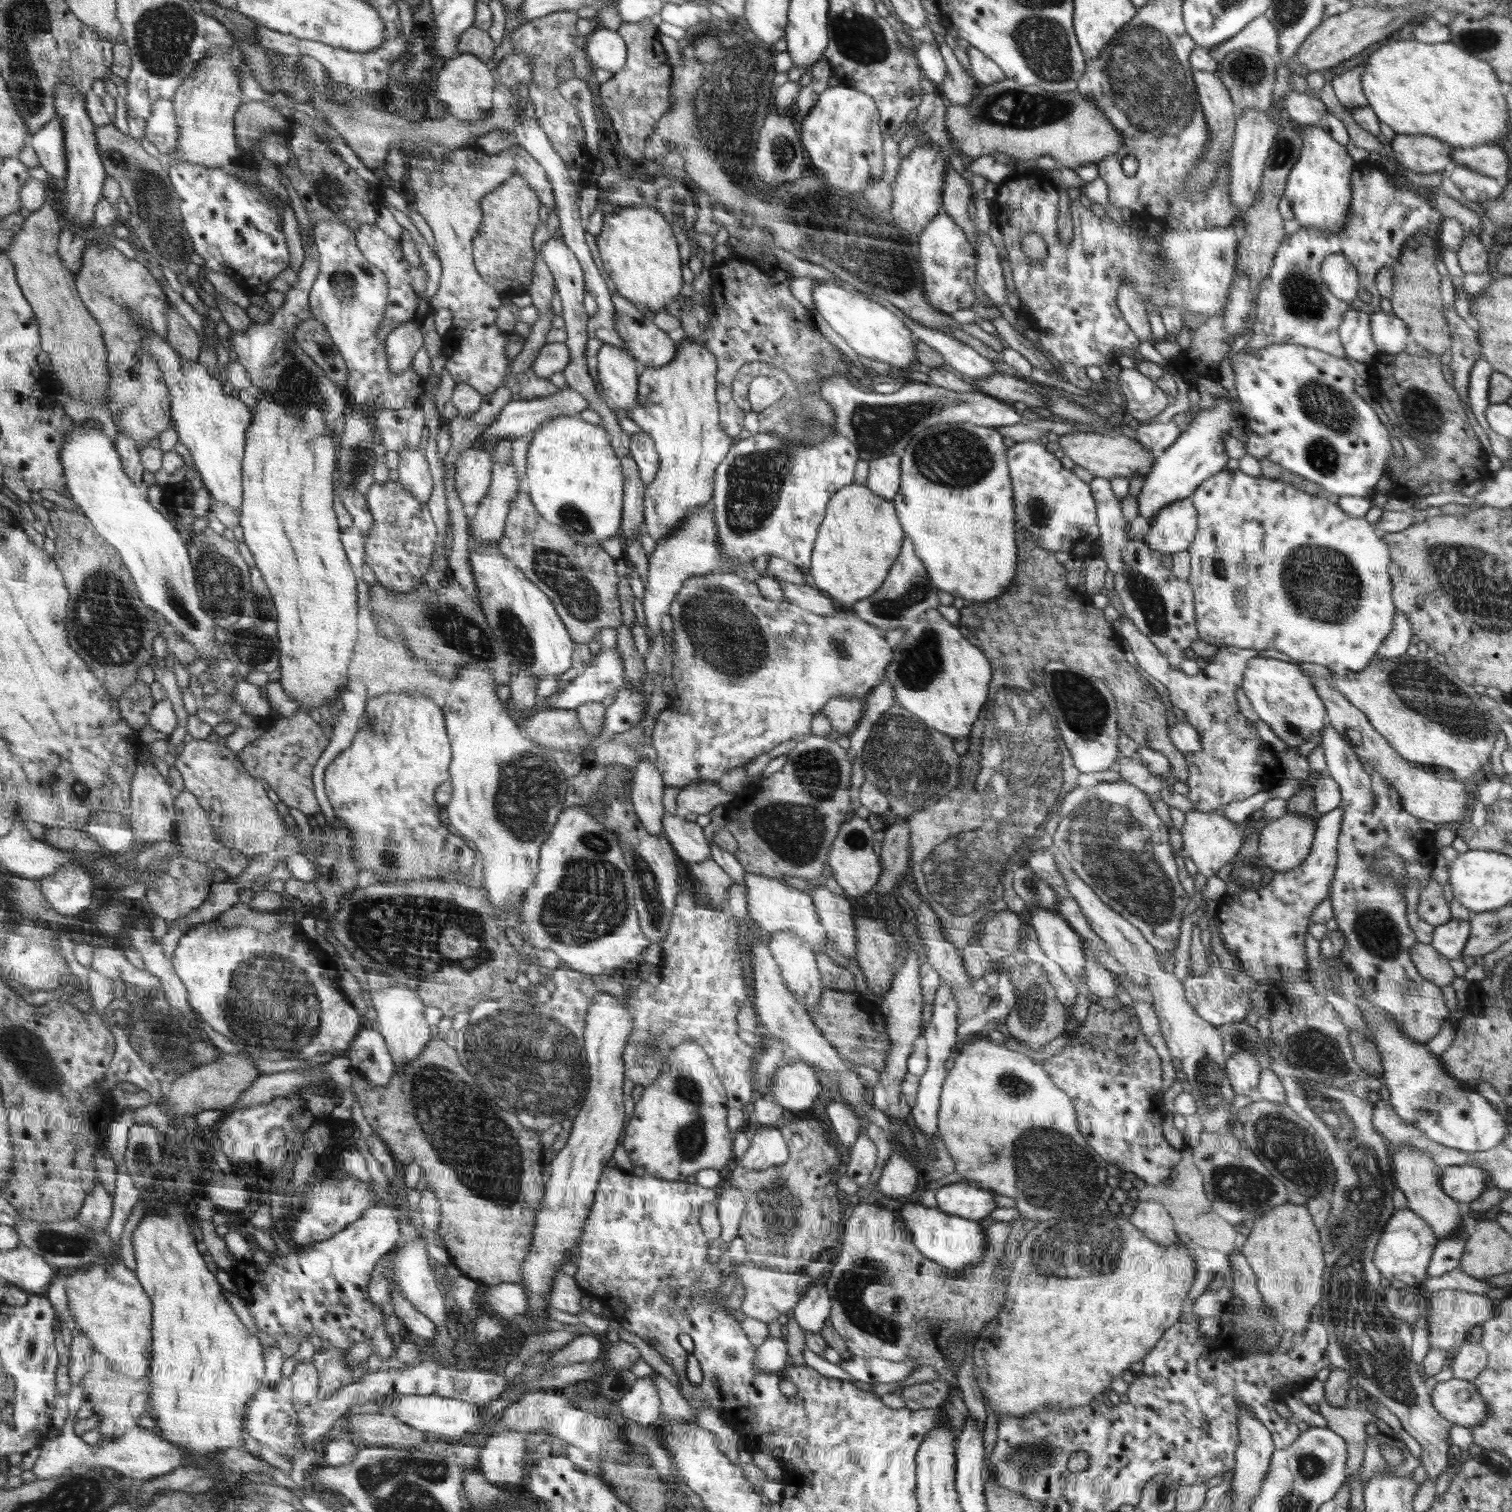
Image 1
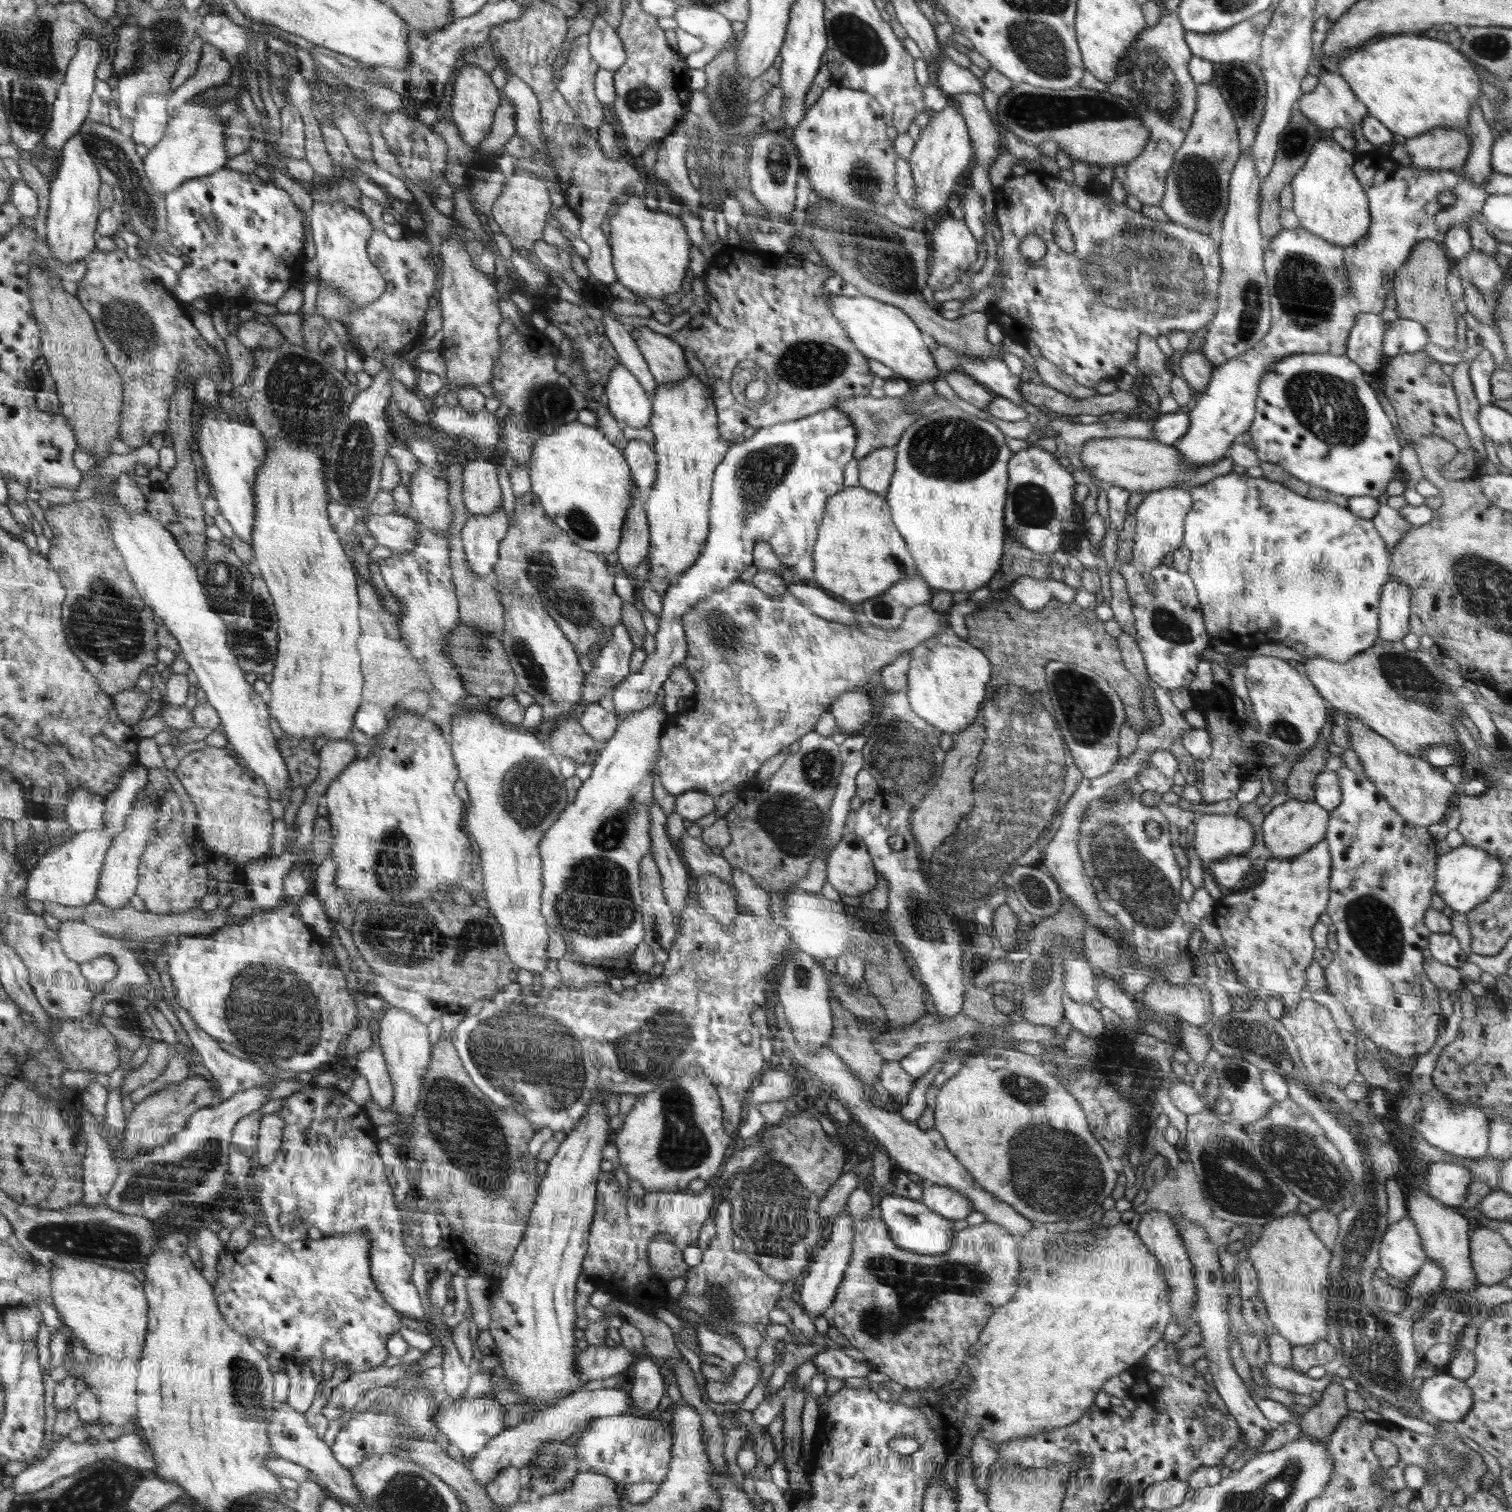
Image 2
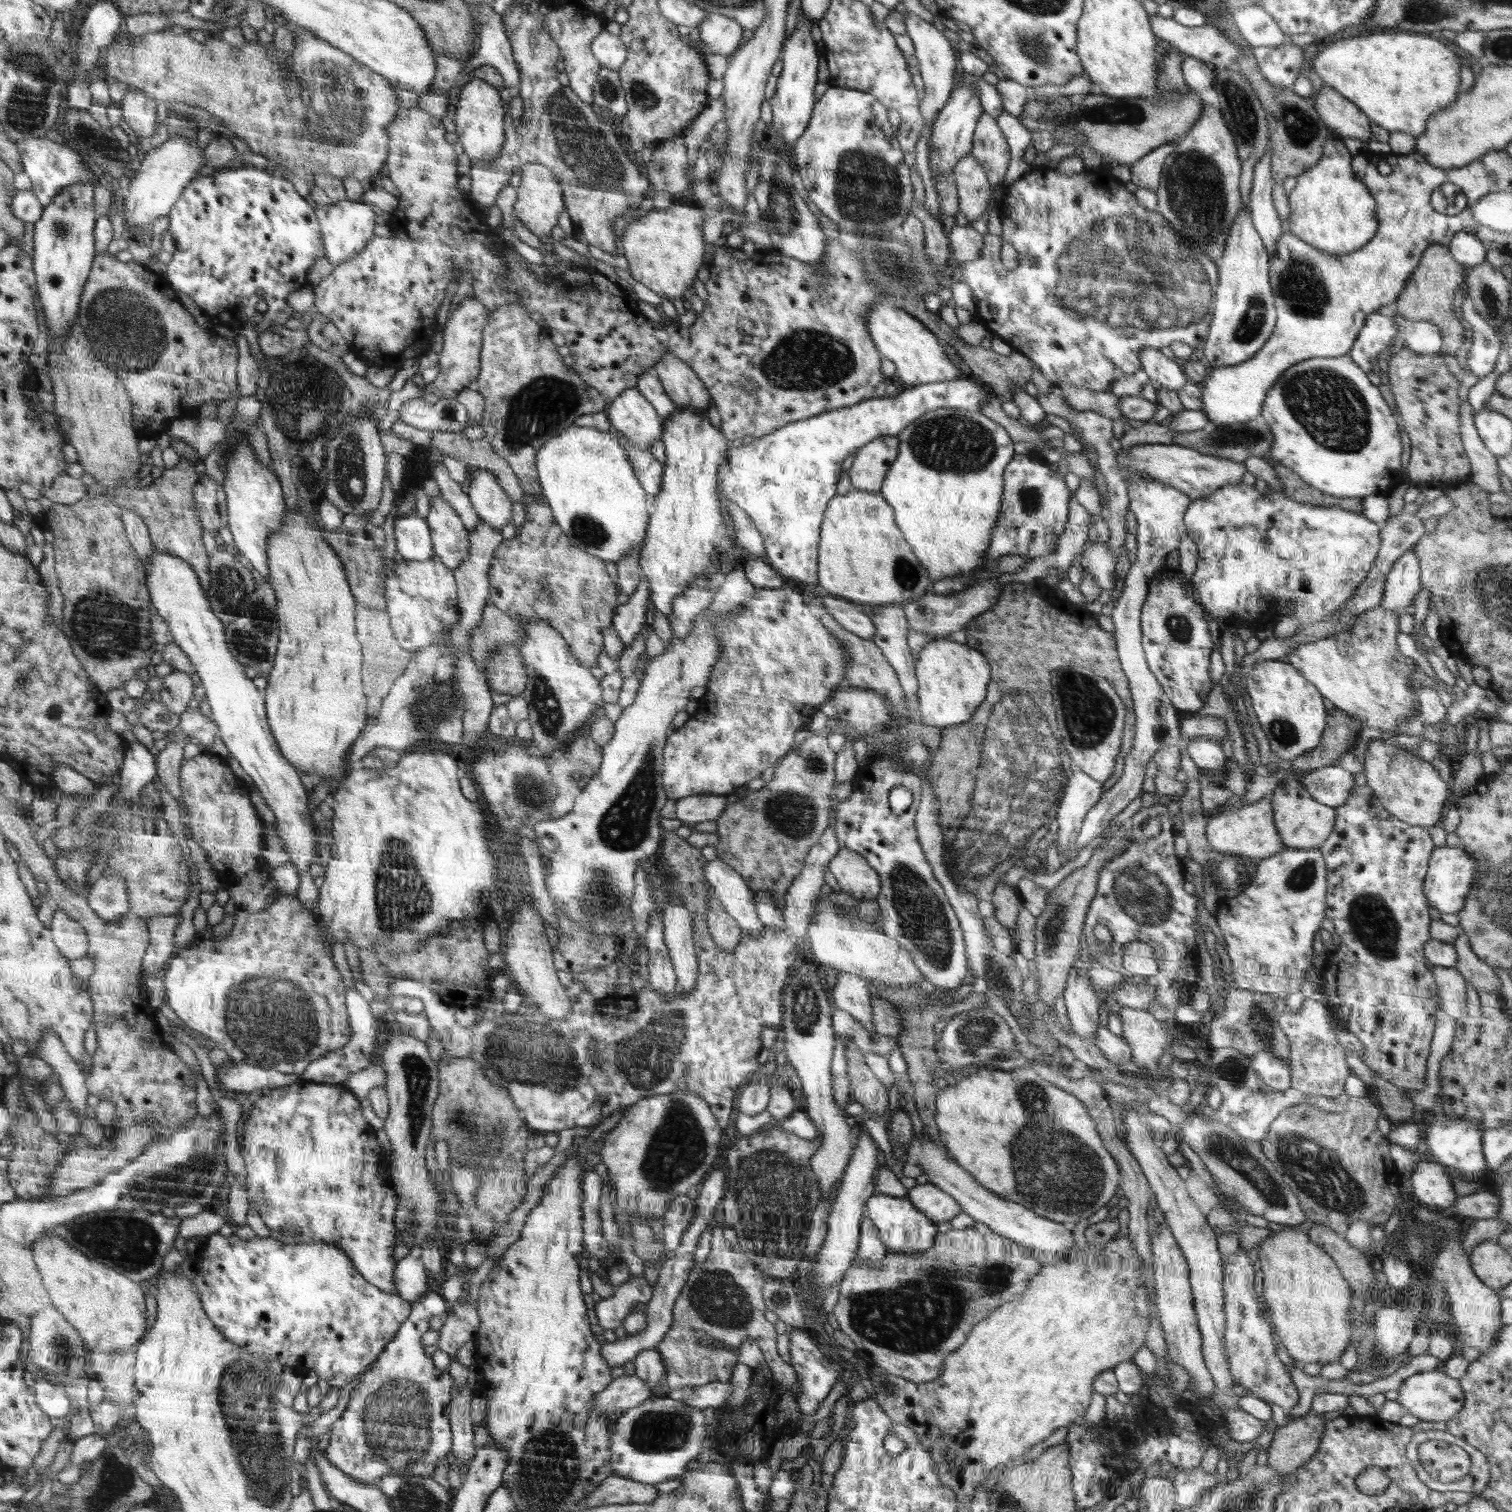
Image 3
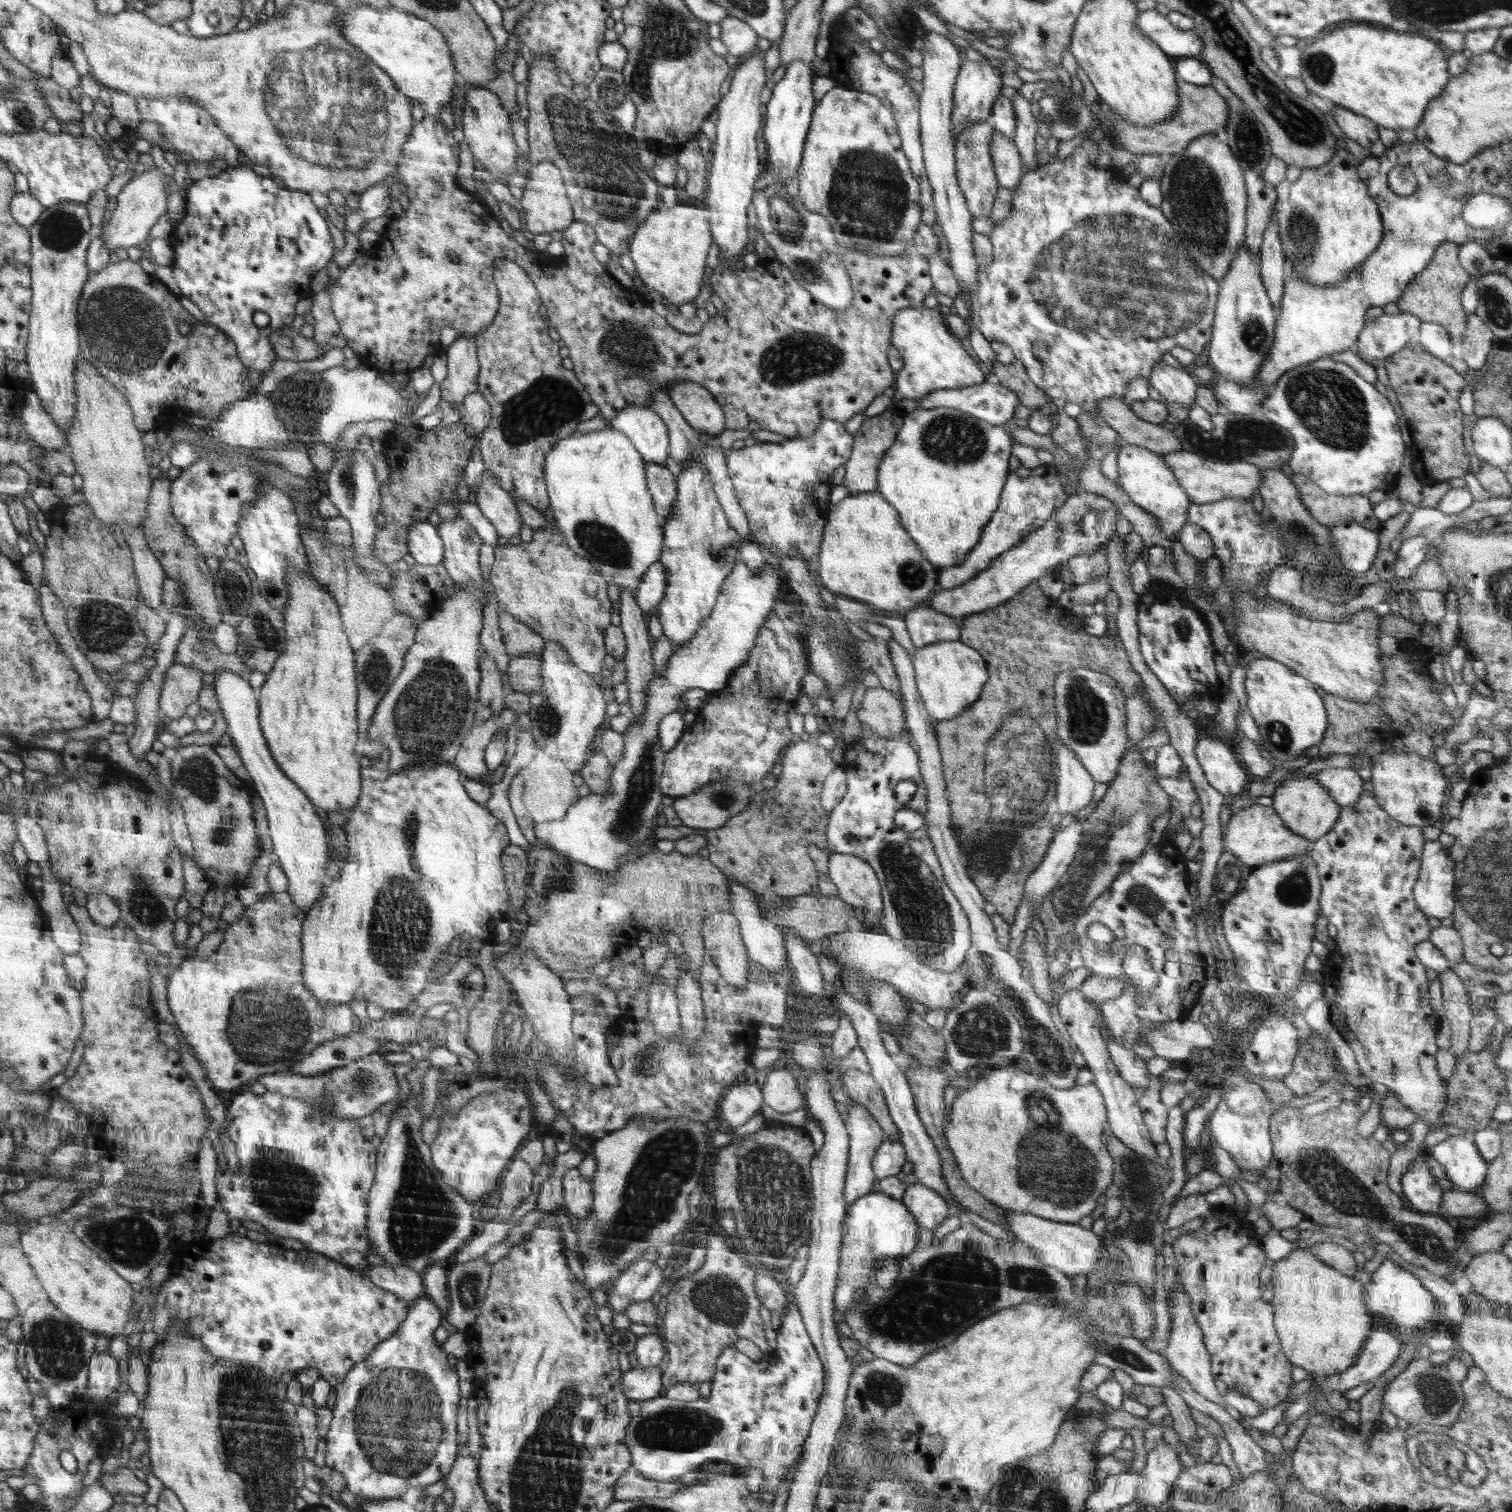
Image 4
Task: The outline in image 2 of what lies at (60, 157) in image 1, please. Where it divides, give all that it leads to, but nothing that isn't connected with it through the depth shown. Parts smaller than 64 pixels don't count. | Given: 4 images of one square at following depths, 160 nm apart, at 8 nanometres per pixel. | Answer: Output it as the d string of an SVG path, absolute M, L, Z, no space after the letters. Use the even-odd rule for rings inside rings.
M91 32L77 45L77 54L73 61L69 63L65 84L62 85L55 105L53 124L49 133L44 138L48 149L50 148L50 150L63 154L65 152L66 141L78 133L78 130L81 129L81 126L89 116L89 106L94 94L94 80L96 80L95 72L98 64L100 64L100 60L102 60L102 51L102 44L95 39Z

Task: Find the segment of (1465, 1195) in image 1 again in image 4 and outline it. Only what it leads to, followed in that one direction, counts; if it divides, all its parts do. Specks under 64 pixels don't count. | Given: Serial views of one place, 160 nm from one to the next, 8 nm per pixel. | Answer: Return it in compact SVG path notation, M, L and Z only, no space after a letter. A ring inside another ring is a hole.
M1423 1157L1416 1158L1401 1180L1403 1189L1400 1195L1409 1208L1422 1213L1438 1213L1443 1192L1430 1174L1430 1167L1426 1166Z

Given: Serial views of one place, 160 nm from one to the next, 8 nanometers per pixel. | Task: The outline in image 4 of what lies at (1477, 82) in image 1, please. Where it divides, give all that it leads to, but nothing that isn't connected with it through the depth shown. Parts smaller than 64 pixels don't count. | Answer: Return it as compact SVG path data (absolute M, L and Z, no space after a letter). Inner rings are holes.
M1342 26L1334 31L1322 33L1309 40L1302 51L1302 77L1308 92L1332 100L1338 106L1344 106L1356 114L1369 118L1379 126L1394 130L1414 129L1422 120L1429 102L1441 94L1446 83L1450 81L1447 58L1438 47L1439 42L1408 32L1380 30L1374 26Z

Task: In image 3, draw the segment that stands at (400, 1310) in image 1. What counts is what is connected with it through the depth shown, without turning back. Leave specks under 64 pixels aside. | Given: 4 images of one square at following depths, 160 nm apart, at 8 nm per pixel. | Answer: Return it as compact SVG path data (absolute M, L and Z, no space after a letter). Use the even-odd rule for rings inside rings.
M301 1081L297 1084L290 1086L277 1087L272 1090L268 1095L262 1095L256 1103L251 1106L250 1113L246 1116L246 1112L244 1112L244 1116L242 1121L240 1122L239 1128L242 1132L239 1133L240 1146L241 1146L241 1154L242 1158L244 1158L246 1163L246 1171L248 1176L246 1177L246 1181L248 1181L248 1185L246 1187L249 1206L254 1207L256 1210L259 1210L261 1214L262 1220L265 1222L265 1225L269 1228L270 1236L273 1239L279 1240L280 1242L286 1244L308 1244L308 1243L332 1243L337 1247L340 1247L347 1255L349 1255L349 1259L354 1263L354 1266L357 1267L358 1272L363 1275L366 1279L366 1282L373 1283L374 1286L377 1286L380 1290L386 1291L388 1294L398 1294L396 1292L395 1284L394 1284L394 1273L397 1268L396 1257L394 1256L394 1247L396 1245L396 1234L395 1234L395 1213L397 1212L396 1208L396 1192L394 1190L388 1190L386 1192L386 1184L388 1184L388 1170L386 1170L386 1158L384 1158L384 1154L380 1152L380 1146L378 1146L378 1142L376 1142L376 1132L372 1130L372 1126L370 1126L369 1121L365 1118L364 1111L361 1109L361 1103L358 1098L351 1092L348 1091L343 1084L324 1084L324 1083L310 1083Z

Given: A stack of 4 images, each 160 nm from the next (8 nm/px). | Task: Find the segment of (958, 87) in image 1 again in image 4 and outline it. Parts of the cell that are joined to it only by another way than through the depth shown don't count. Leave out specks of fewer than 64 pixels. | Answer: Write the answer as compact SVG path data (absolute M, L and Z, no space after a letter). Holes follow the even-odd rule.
M997 130L992 139L991 151L998 181L1000 186L1013 192L1023 175L1019 150L1014 146L1012 140Z

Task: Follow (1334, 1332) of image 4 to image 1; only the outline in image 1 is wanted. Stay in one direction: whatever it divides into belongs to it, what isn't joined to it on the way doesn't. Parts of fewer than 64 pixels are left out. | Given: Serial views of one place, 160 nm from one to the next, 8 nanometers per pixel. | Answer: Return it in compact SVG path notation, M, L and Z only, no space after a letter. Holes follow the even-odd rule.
M1289 1201L1275 1206L1252 1222L1250 1227L1241 1253L1257 1276L1257 1289L1263 1296L1263 1302L1271 1306L1280 1325L1294 1332L1303 1331L1322 1296L1325 1260L1318 1227L1306 1205Z

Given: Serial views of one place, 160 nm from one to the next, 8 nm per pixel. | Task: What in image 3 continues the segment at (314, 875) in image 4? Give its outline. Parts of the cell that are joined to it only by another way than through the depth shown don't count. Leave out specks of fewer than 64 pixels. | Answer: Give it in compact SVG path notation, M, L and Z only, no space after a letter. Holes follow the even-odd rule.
M166 552L150 554L150 562L145 567L149 587L156 614L167 623L175 642L194 665L200 677L200 685L206 690L206 700L212 711L211 718L216 723L217 732L229 750L250 775L274 812L274 826L278 830L288 856L289 862L296 865L300 884L296 898L311 912L318 903L318 888L308 874L308 864L316 858L318 834L312 828L310 820L310 804L300 782L298 772L290 766L290 761L282 754L269 726L268 712L265 710L264 693L256 683L246 677L244 665L229 650L225 638L225 626L212 612L204 587L197 577L193 566Z

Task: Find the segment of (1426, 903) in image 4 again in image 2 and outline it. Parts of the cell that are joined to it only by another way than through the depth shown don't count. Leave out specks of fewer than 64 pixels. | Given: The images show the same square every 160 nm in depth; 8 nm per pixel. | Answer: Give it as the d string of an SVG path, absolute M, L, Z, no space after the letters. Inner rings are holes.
M1463 844L1451 848L1450 852L1441 854L1437 858L1434 894L1439 895L1454 913L1467 914L1490 899L1490 895L1494 894L1496 887L1501 884L1502 876L1503 866L1498 857L1475 846Z

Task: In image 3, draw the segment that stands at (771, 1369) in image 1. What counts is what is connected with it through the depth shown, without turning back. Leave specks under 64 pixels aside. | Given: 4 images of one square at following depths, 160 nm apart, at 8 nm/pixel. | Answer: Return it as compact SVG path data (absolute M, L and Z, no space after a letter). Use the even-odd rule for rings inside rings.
M712 1382L698 1387L684 1387L681 1390L666 1392L669 1398L684 1402L690 1407L706 1409L720 1408L730 1395L730 1384L727 1382Z

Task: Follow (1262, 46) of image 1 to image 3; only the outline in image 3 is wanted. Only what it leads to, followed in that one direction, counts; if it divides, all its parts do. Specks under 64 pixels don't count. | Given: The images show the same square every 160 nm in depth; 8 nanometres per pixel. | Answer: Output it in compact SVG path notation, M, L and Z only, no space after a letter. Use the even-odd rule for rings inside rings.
M1158 14L1149 18L1153 33L1161 44L1168 44L1178 49L1185 57L1190 56L1214 64L1218 69L1234 65L1241 58L1241 48L1219 28L1212 25L1187 27L1178 24L1172 17L1160 17Z

